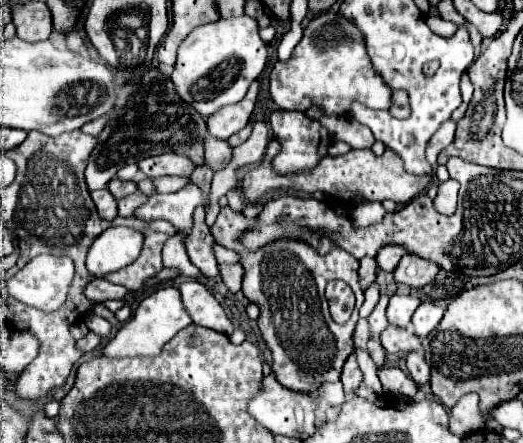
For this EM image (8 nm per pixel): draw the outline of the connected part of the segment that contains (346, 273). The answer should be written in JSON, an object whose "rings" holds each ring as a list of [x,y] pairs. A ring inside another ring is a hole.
{"rings":[[[221,208],[211,232],[217,244],[235,250],[241,256],[241,264],[245,268],[243,294],[261,308],[259,330],[271,350],[271,368],[277,374],[277,380],[291,390],[317,394],[323,382],[339,380],[341,368],[353,352],[353,330],[359,318],[357,312],[363,304],[363,290],[357,280],[359,260],[341,248],[333,248],[329,254],[321,256],[309,244],[301,244],[297,240],[277,240],[249,252],[241,246],[239,238],[243,236],[243,230],[253,224],[255,218],[245,218],[231,208]],[[331,278],[341,278],[353,288],[357,296],[355,322],[349,320],[345,324],[331,324],[331,320],[327,320],[327,300],[323,294],[325,284]]]}

